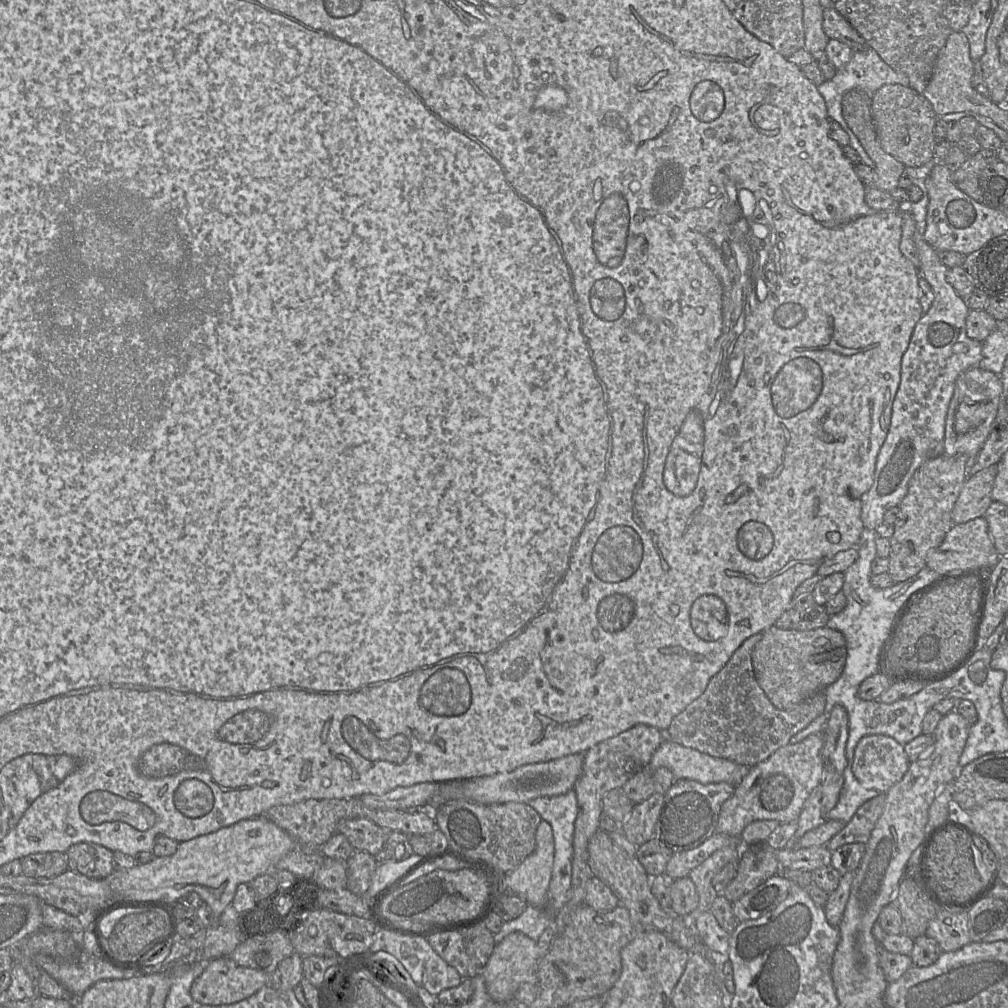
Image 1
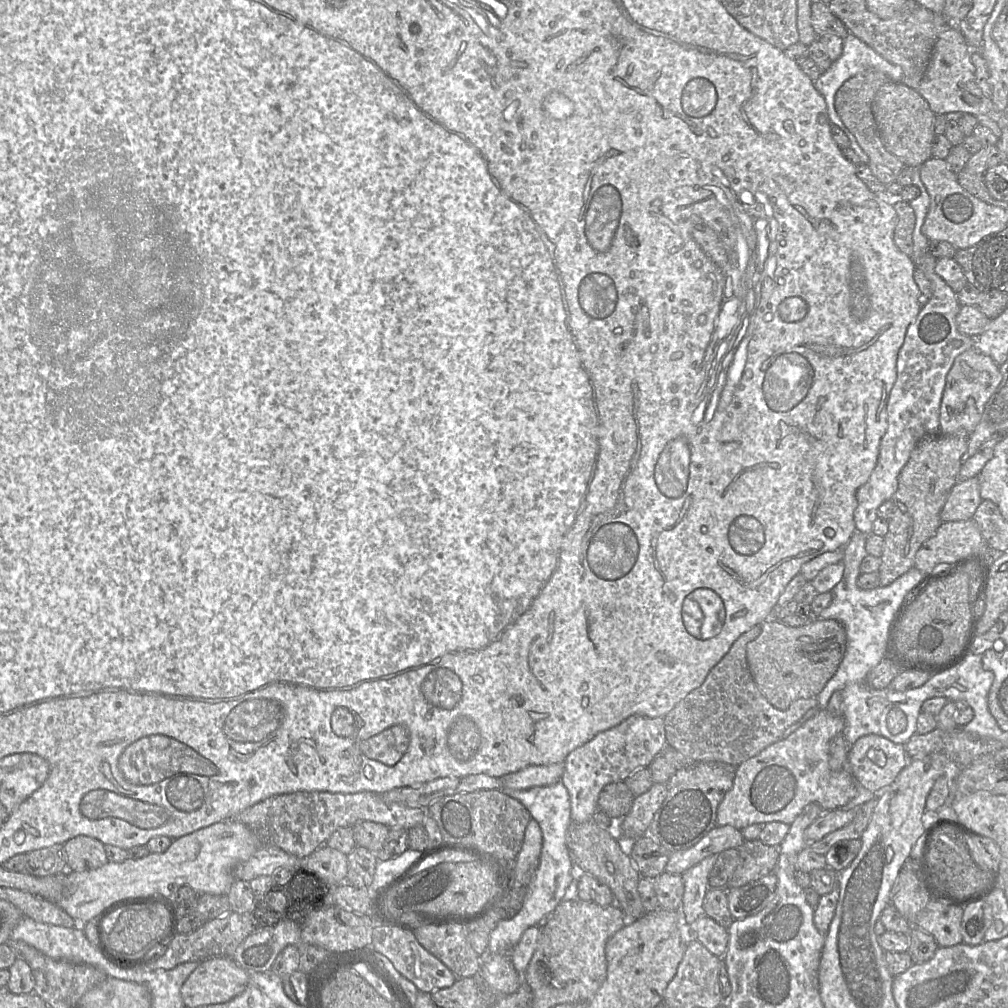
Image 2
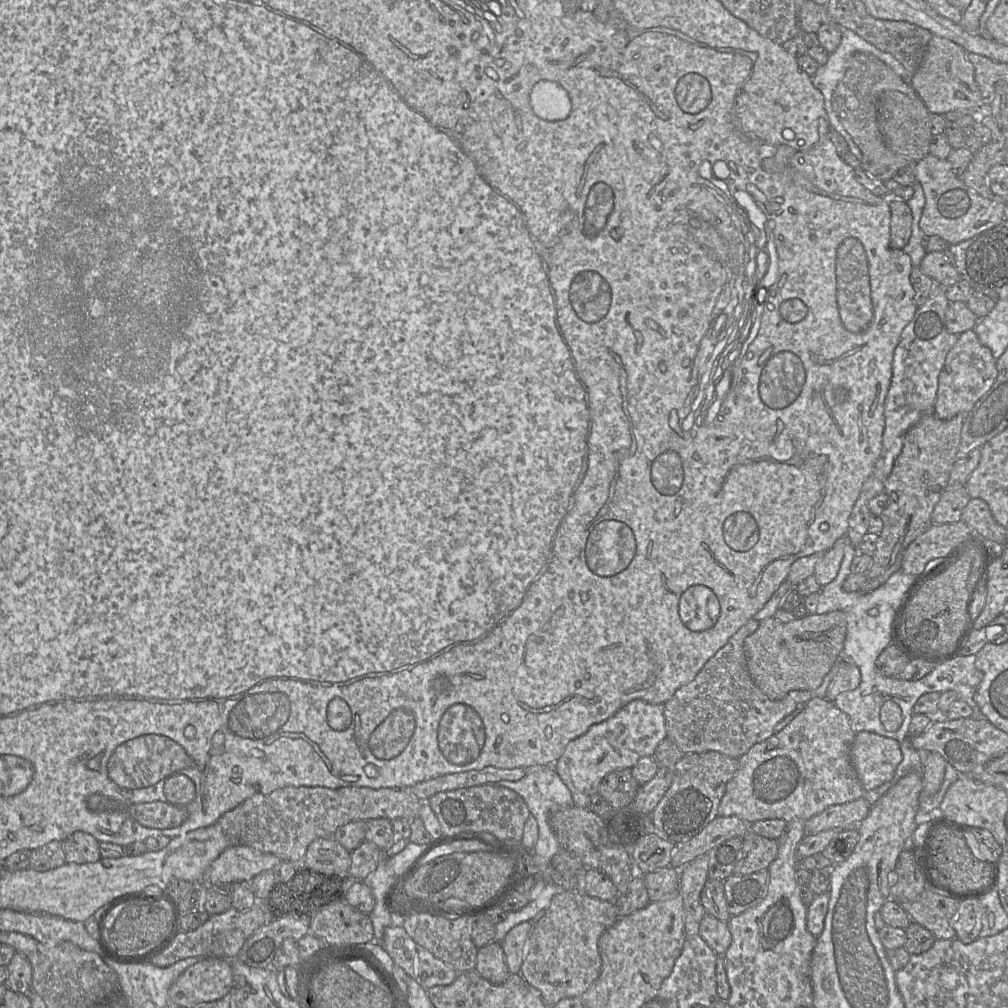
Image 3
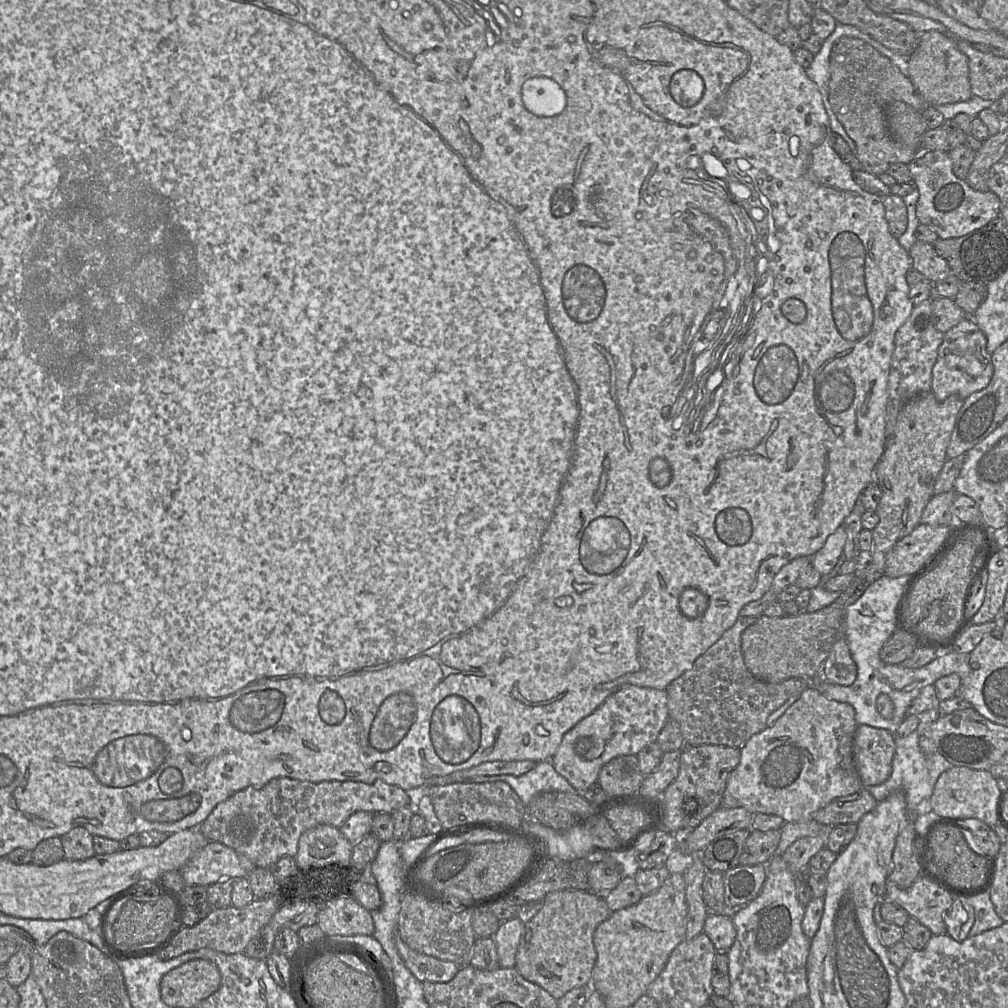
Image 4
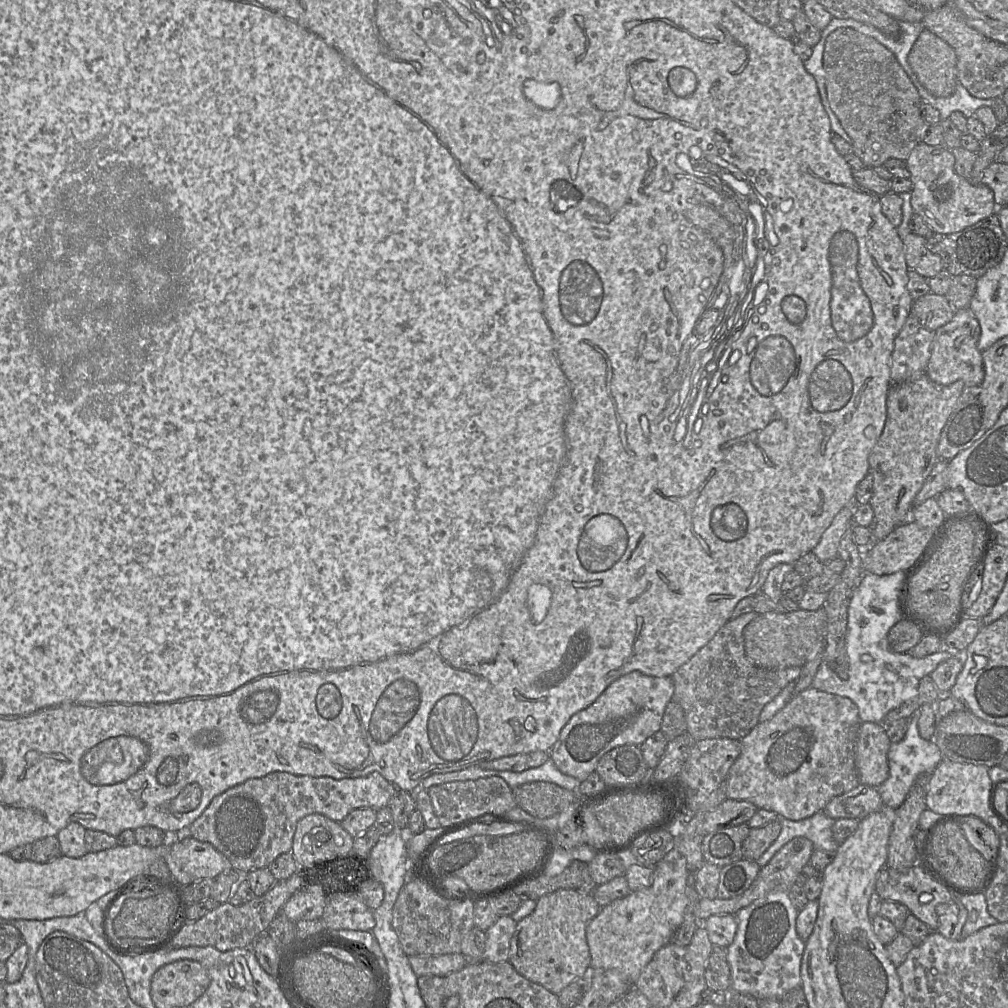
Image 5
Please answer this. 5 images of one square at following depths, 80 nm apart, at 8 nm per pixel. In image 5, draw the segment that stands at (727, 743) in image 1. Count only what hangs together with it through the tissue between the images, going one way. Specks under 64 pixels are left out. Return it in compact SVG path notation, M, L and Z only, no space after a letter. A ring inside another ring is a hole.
M751 611L730 619L706 645L671 676L674 682L674 693L671 700L683 708L687 721L687 732L695 741L712 738L743 739L760 722L759 716L763 707L800 675L800 667L766 669L756 666L747 657L743 630L758 615Z

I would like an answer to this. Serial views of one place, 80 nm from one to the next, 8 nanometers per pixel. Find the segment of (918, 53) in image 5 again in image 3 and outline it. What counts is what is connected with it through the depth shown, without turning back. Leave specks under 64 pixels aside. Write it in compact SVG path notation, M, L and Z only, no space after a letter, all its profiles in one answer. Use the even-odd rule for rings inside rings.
M933 35L910 84L931 114L971 110L979 117L986 110L987 102L975 81L974 67L967 58L967 52L945 37Z

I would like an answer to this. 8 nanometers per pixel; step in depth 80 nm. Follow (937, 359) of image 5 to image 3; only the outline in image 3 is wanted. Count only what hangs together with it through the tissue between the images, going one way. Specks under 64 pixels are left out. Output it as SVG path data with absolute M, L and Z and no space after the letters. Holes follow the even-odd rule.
M974 329L961 333L947 354L939 374L934 414L942 420L951 419L958 414L966 414L990 390L997 375L996 359L991 350L981 344Z

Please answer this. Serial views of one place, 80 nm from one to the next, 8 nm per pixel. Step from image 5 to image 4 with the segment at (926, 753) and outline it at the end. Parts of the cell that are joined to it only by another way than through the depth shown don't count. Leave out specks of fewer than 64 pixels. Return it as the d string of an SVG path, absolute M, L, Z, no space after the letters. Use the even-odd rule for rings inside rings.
M920 717L920 724L915 731L906 737L896 737L895 755L892 761L890 777L880 785L865 787L878 802L883 801L893 792L902 791L906 797L908 817L910 819L917 816L916 808L919 805L929 802L939 776L953 767L938 751L933 754L924 754L920 749L919 737L923 730L929 726L931 726L931 717Z

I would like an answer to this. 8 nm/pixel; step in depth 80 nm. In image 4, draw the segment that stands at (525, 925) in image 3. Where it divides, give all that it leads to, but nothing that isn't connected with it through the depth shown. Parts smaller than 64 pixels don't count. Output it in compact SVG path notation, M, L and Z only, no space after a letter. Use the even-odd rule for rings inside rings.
M514 917L509 920L502 921L496 933L490 937L496 945L499 967L515 967L516 952L524 926L525 923L523 921Z

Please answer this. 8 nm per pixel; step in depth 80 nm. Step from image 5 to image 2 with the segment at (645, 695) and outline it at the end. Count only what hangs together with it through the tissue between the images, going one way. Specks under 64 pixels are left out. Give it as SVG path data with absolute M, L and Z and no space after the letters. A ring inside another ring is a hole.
M634 715L619 725L598 733L593 739L570 752L564 760L560 779L567 788L571 802L571 820L592 820L601 790L609 783L625 781L636 770L649 767L666 747L664 719Z

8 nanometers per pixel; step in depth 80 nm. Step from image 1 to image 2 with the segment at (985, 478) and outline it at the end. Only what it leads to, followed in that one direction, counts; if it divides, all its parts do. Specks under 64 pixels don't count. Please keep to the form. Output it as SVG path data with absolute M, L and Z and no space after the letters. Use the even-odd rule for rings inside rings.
M977 476L959 481L952 488L940 518L942 522L972 519L982 500Z

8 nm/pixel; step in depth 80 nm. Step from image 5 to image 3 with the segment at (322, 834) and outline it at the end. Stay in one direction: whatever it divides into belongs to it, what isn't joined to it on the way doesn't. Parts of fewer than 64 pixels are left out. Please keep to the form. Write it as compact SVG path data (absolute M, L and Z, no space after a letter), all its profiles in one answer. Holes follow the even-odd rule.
M333 837L317 838L309 844L300 865L327 874L347 875L351 865L350 854Z

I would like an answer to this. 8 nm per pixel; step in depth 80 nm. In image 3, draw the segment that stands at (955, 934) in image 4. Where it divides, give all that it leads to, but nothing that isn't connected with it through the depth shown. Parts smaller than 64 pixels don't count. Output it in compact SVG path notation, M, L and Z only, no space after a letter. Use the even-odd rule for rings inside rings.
M979 899L960 901L956 914L951 919L951 926L956 937L963 944L969 944L979 938L982 928L984 909Z

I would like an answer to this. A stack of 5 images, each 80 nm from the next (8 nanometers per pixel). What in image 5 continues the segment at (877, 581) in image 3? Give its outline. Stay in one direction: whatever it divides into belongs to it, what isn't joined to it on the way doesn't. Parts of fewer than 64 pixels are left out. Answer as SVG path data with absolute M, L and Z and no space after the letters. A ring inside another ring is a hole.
M922 375L916 380L907 380L897 384L891 383L887 395L885 426L868 458L869 471L873 476L873 495L869 504L874 512L869 529L874 541L884 539L898 526L911 520L915 496L935 465L940 461L937 446L941 431L954 411L965 386L964 382L960 380L949 385L940 385L931 381L927 375Z

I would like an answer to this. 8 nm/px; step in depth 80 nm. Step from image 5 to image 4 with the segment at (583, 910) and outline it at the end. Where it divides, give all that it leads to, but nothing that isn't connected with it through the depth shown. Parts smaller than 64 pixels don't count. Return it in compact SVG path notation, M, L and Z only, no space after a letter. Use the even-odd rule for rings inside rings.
M559 890L548 893L541 909L525 923L515 957L515 969L554 999L568 991L590 986L597 959L593 944L595 929L612 914L602 895L590 890Z

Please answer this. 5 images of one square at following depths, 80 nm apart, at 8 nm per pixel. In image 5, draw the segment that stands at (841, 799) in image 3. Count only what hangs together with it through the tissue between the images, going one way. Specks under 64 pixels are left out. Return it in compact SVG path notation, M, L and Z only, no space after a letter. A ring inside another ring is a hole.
M812 687L795 696L770 720L759 722L741 739L741 754L726 778L727 799L748 801L758 809L775 812L780 818L799 821L809 818L837 796L860 784L855 761L859 727L858 707L849 698L816 690Z

